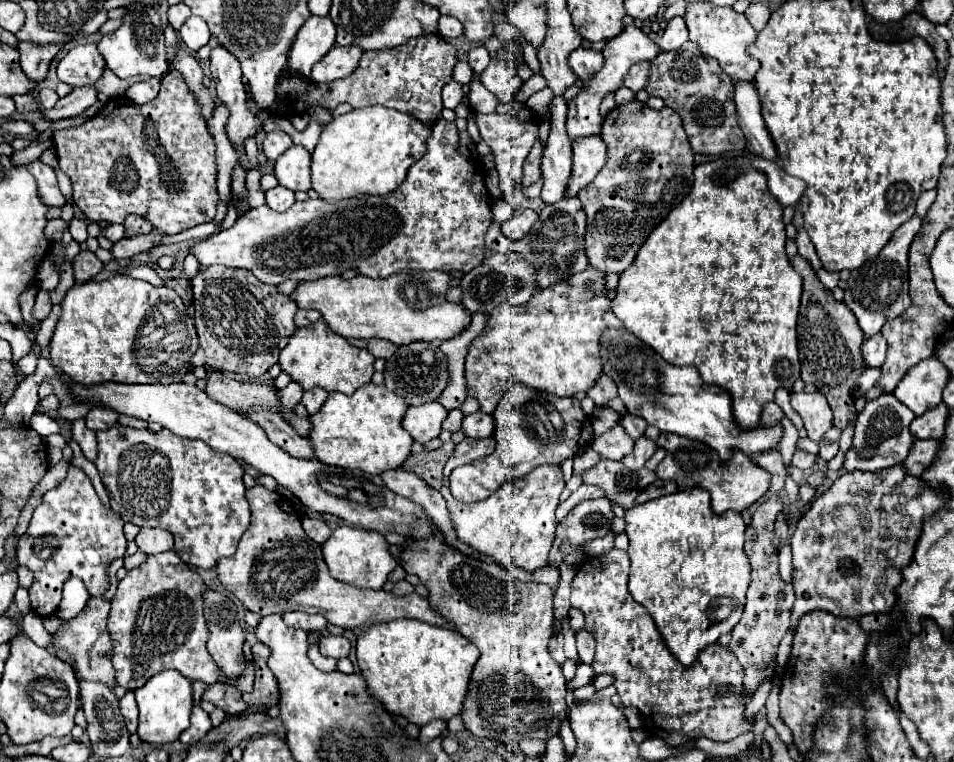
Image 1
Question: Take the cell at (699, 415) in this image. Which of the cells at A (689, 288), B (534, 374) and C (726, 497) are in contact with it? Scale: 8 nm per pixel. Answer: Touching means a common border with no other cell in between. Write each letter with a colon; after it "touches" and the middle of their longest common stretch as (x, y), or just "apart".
A: touches (698, 373)
B: touches (600, 352)
C: touches (709, 446)

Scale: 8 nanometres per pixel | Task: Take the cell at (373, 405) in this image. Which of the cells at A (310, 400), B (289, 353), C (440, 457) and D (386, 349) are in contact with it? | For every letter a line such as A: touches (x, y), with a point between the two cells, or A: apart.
A: touches (321, 405)
B: touches (352, 392)
C: touches (404, 460)
D: apart

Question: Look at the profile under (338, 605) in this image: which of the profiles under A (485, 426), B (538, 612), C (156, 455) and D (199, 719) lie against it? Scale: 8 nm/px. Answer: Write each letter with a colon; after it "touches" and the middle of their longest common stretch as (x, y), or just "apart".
A: apart
B: touches (442, 614)
C: touches (243, 533)
D: apart

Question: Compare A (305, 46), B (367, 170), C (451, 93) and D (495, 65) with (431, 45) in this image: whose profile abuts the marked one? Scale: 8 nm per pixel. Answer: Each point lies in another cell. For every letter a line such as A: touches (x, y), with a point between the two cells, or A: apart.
A: touches (299, 75)
B: touches (394, 109)
C: touches (441, 92)
D: apart

